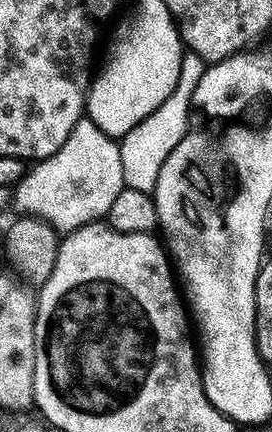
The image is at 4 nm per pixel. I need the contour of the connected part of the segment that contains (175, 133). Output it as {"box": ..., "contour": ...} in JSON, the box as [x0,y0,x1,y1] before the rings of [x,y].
{"box":[119,53,206,192],"contour":[[[185,53],[174,92],[150,116],[140,121],[130,132],[119,139],[125,186],[152,192],[153,180],[159,177],[159,169],[163,169],[163,161],[167,161],[171,149],[179,145],[179,141],[189,127],[191,100],[195,93],[195,85],[199,85],[199,77],[203,77],[206,66],[205,60],[200,59],[198,55]]]}

